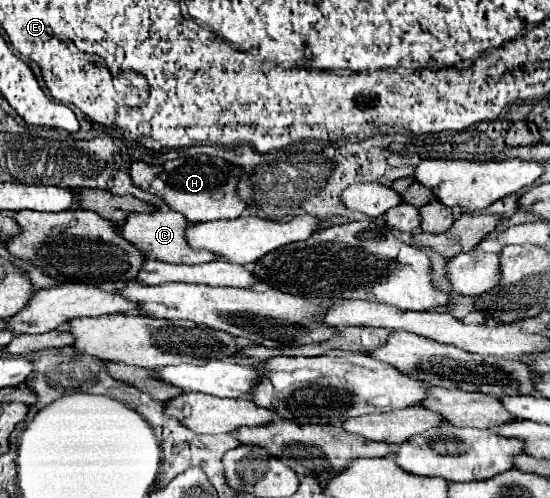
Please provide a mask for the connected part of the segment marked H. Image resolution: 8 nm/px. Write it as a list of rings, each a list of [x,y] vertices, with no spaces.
[[[193,155],[187,159],[173,159],[169,161],[167,177],[163,165],[149,165],[139,161],[131,165],[131,177],[137,187],[151,195],[163,197],[173,211],[183,213],[191,223],[235,219],[247,209],[247,203],[237,195],[237,185],[243,177],[243,169],[221,157]]]

